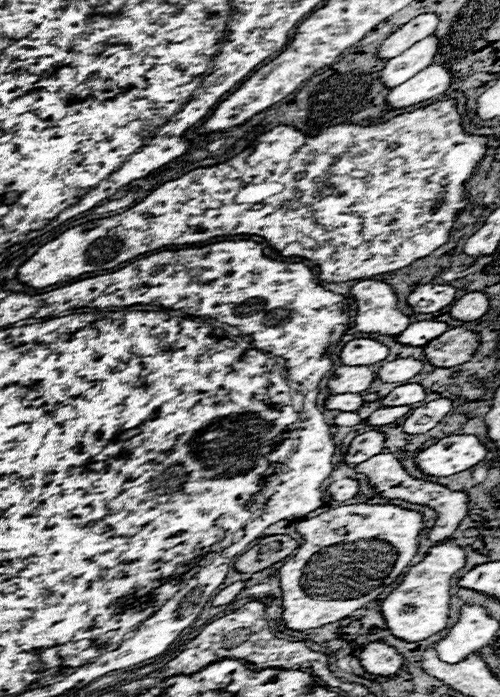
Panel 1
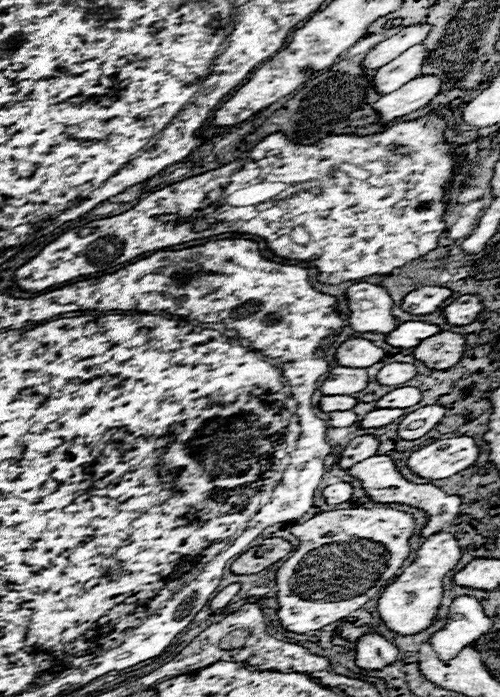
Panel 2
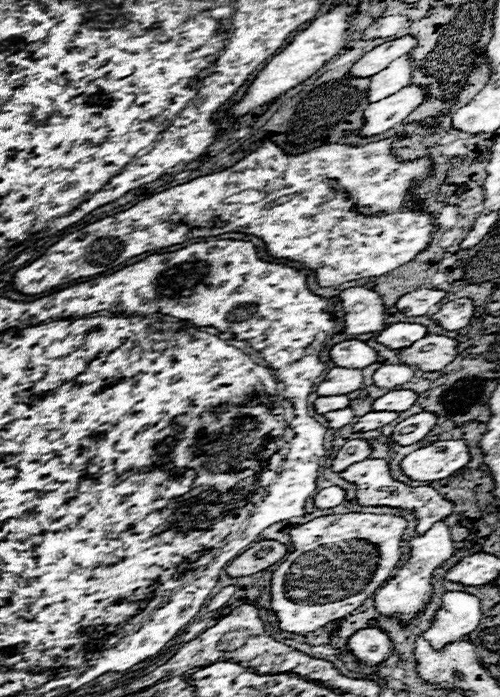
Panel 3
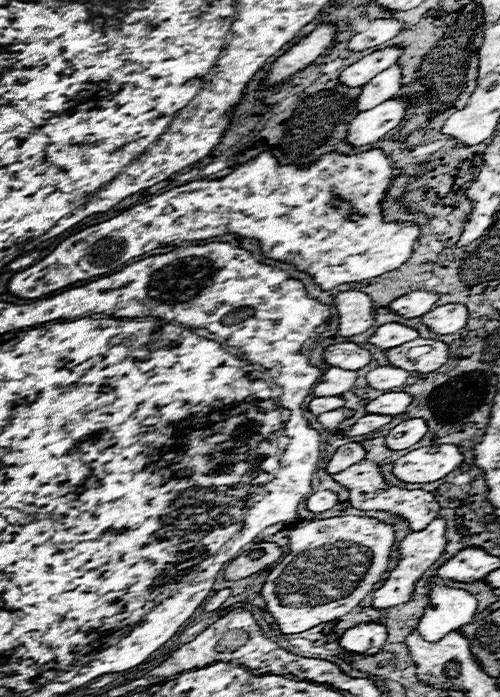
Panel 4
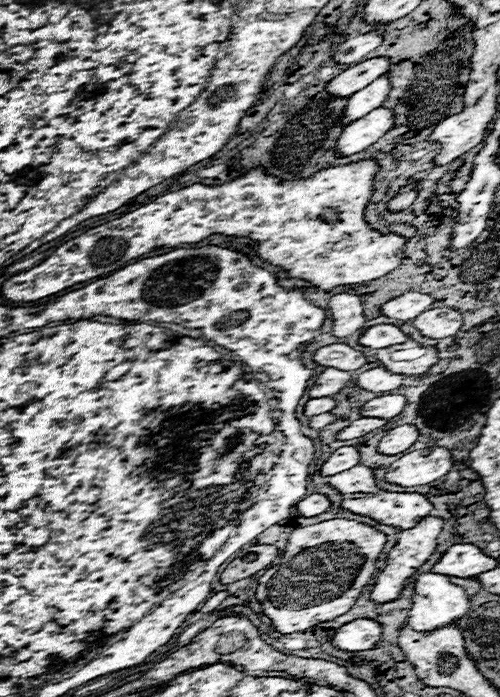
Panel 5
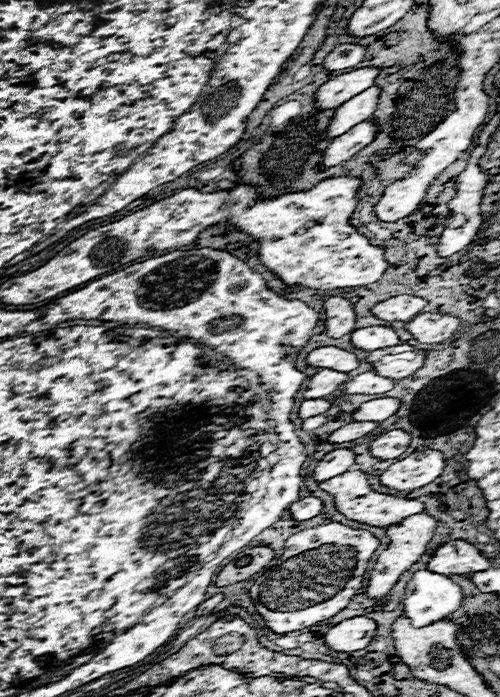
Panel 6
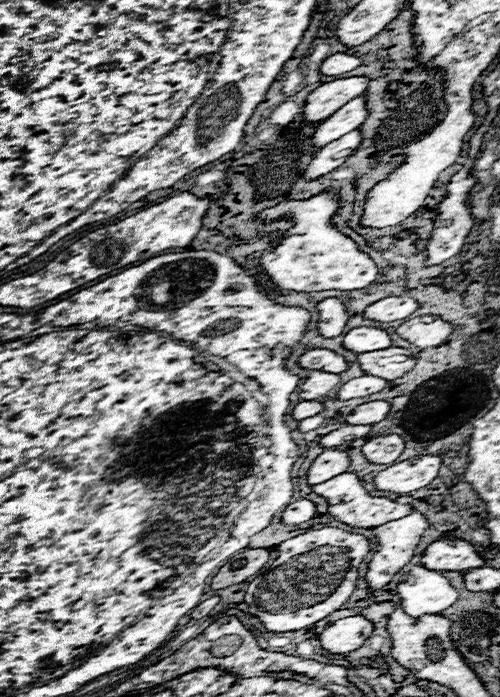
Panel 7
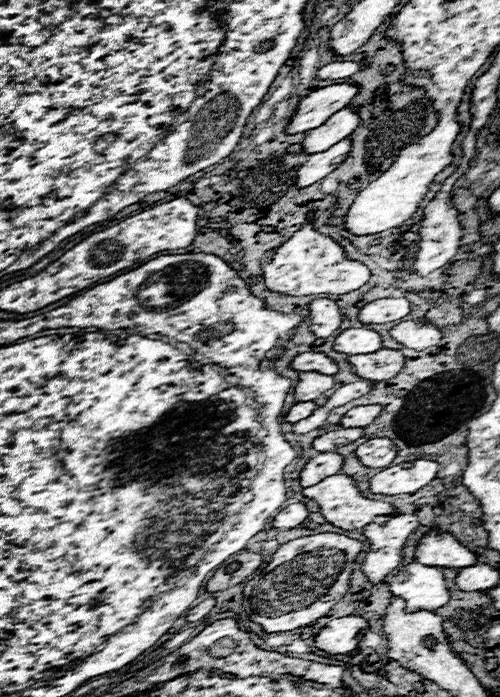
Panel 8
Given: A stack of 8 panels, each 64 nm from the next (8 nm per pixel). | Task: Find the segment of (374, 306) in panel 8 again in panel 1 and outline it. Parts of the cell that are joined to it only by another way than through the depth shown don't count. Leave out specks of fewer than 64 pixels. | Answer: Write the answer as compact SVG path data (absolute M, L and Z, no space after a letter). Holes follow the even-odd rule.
M422 284L408 296L408 304L414 308L414 312L430 314L430 312L438 312L438 310L450 306L454 302L454 298L456 298L454 286Z

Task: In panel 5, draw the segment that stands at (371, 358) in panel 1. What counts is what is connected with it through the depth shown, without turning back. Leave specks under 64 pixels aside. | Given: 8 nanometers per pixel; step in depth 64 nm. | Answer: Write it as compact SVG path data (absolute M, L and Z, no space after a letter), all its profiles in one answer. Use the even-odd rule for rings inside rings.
M348 344L324 346L314 354L314 360L326 368L340 368L340 370L348 370L348 372L354 372L368 362L362 352L354 350Z

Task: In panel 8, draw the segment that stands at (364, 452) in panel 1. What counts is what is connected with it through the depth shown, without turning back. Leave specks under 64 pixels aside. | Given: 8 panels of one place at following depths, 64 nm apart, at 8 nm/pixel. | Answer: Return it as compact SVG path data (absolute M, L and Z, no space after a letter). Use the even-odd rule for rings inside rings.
M320 452L318 456L314 456L302 470L300 476L300 486L306 488L310 484L318 484L320 480L334 476L342 470L344 466L344 456L338 452Z

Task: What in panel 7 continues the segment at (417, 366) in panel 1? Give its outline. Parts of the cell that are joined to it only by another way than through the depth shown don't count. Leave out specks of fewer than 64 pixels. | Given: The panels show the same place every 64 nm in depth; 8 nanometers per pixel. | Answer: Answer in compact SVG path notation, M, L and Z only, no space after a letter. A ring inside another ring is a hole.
M358 376L358 378L352 378L350 382L346 382L336 398L338 400L350 400L350 398L360 398L360 396L370 396L370 394L376 394L376 392L382 392L384 388L388 386L388 380L384 378L378 378L378 376Z

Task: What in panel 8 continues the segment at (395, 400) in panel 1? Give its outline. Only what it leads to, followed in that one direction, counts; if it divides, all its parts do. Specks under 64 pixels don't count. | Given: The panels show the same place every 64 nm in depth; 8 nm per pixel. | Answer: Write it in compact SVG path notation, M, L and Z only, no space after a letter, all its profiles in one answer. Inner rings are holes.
M368 404L368 406L358 406L358 408L352 408L350 412L346 412L346 416L340 420L340 426L344 428L354 428L354 426L368 426L372 424L380 412L384 410L384 406L380 404Z

